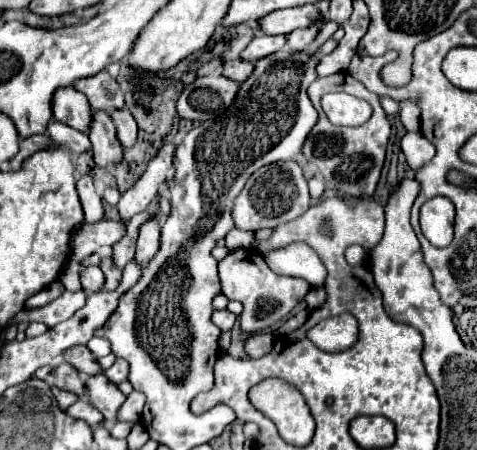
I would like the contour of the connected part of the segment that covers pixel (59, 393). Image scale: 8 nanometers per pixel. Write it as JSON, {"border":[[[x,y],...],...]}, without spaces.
{"border":[[[52,388],[52,394],[58,400],[58,404],[60,404],[62,410],[66,410],[68,406],[72,406],[78,400],[76,394],[70,394],[70,392],[64,392],[64,390],[58,390],[58,388]]]}

